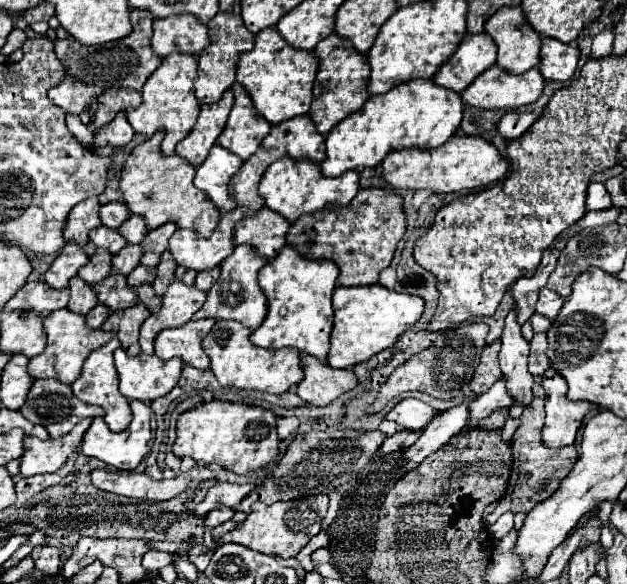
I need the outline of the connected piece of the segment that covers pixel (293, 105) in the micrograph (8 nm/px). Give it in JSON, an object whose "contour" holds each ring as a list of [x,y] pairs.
{"contour":[[[270,27],[256,35],[252,51],[240,55],[236,81],[248,91],[256,111],[272,125],[278,125],[288,117],[308,113],[316,71],[318,71],[318,59],[314,57],[312,51],[292,49],[286,41],[282,41],[278,31]]]}

